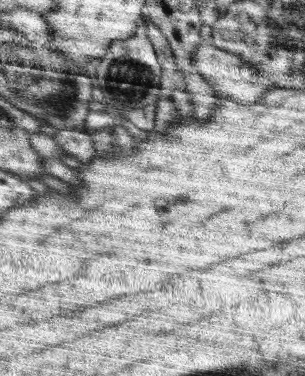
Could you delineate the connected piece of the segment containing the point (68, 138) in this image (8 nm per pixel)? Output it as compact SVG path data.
M59 129L54 140L68 154L77 157L82 164L88 165L100 157L90 132Z

